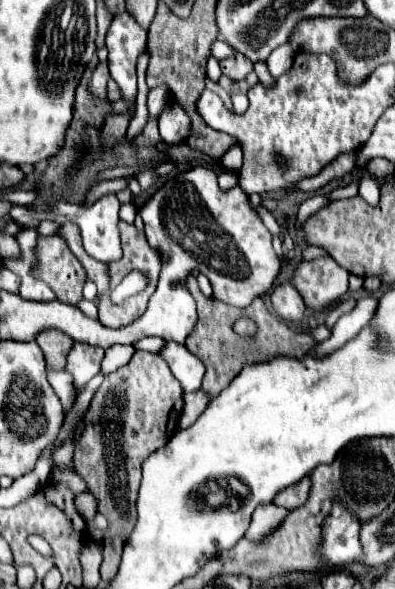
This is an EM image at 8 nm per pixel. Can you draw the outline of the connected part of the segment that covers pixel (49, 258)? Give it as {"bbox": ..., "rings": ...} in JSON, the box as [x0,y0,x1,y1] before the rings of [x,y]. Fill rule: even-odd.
{"bbox":[31,235,85,301],"rings":[[[59,235],[37,239],[35,247],[37,263],[31,267],[31,273],[45,281],[59,301],[81,301],[83,299],[83,279],[85,271],[79,259],[71,253],[67,241]]]}

